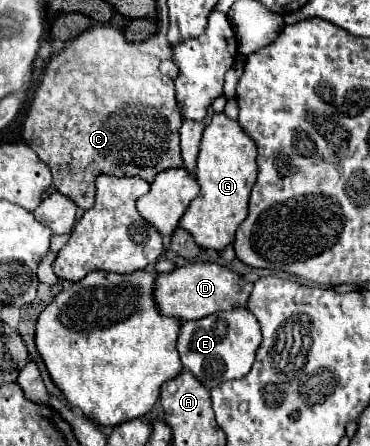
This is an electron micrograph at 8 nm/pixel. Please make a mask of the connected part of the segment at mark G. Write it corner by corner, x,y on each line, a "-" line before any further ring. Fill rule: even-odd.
213,113
211,121
203,131
197,157
197,183
199,195
187,207
181,227
187,229
197,245
221,251
235,241
235,231
247,217
247,201
251,187
257,179
257,145
249,135
243,133
239,121
229,119
225,113

